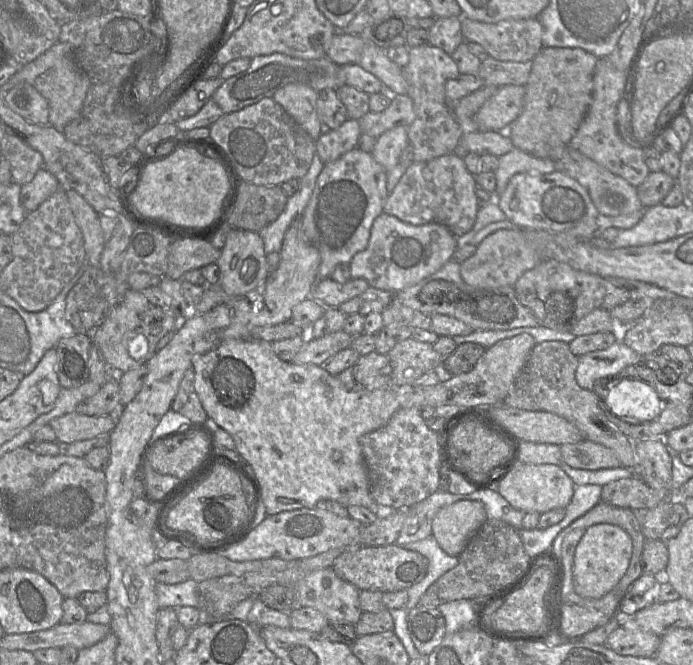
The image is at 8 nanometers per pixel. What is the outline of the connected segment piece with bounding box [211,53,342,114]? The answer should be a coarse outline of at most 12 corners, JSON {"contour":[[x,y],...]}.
{"contour":[[256,56],[211,99],[224,114],[291,83],[317,92],[339,85],[328,57]]}

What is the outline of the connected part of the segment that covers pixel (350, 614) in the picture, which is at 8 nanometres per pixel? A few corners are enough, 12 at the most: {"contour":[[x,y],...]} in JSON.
{"contour":[[332,568],[293,587],[294,609],[309,607],[331,624],[356,625],[360,590]]}

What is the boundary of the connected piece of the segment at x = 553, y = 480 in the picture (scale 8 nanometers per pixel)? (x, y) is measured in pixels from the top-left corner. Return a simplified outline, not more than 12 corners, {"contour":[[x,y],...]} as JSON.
{"contour":[[518,464],[496,486],[524,512],[566,508],[575,485],[554,464]]}

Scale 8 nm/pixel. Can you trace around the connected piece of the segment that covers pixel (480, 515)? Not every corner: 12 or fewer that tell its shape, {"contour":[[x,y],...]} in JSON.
{"contour":[[463,500],[435,514],[431,535],[459,556],[487,520],[480,501]]}

